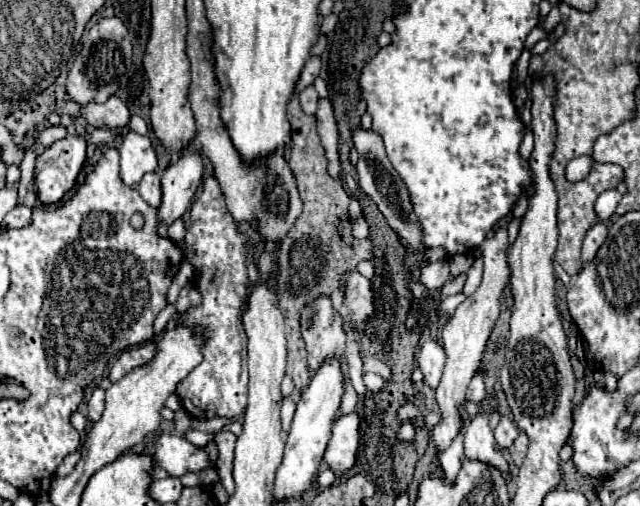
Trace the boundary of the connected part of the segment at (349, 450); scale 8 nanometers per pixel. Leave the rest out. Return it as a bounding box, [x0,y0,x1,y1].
[325,413,359,471]

